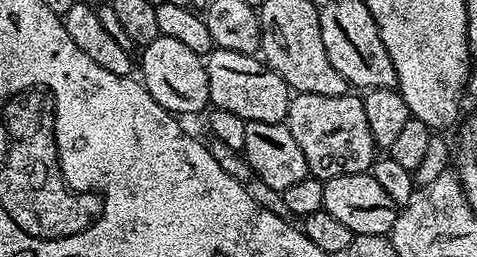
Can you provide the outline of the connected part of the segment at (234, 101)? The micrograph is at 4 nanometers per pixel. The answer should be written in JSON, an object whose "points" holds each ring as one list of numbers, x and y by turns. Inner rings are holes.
{"points":[[213,47,206,57,210,78,210,104,212,108,230,110,243,120,254,122,287,121,293,93,285,80,256,56,238,54,234,50]]}

